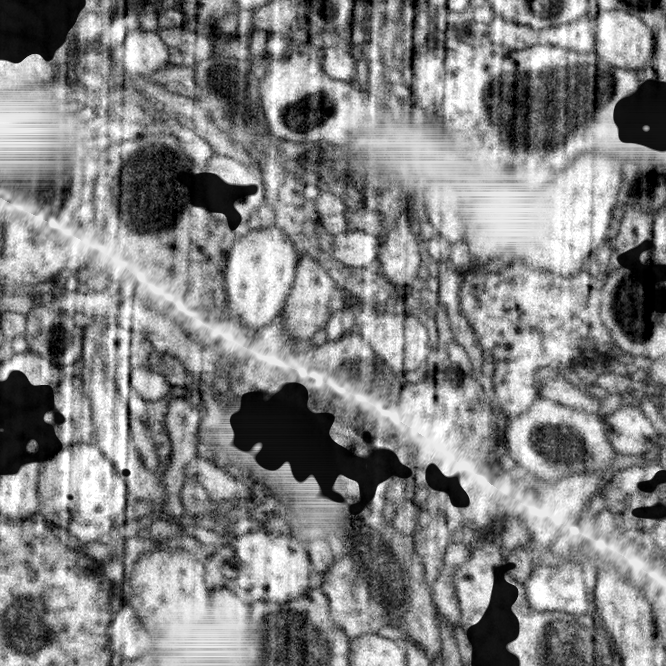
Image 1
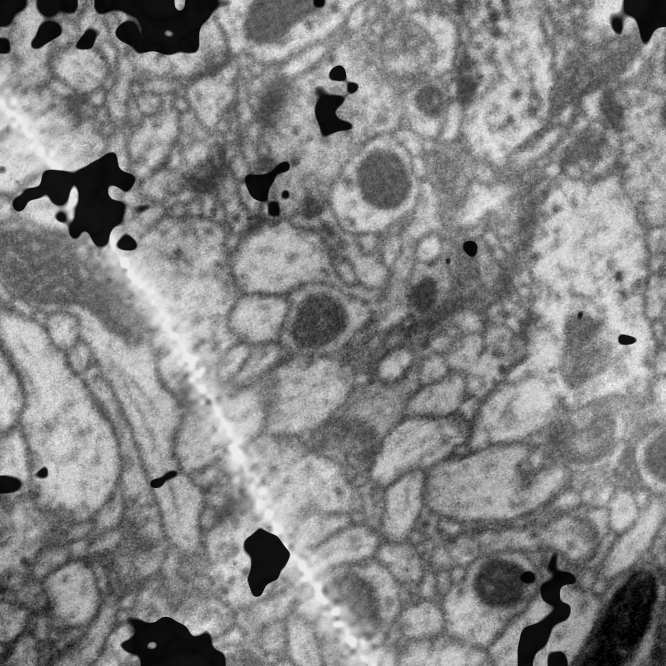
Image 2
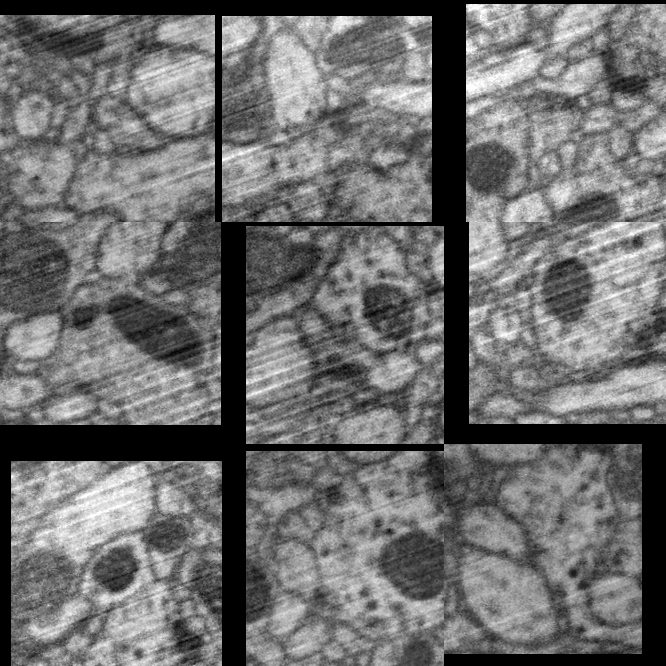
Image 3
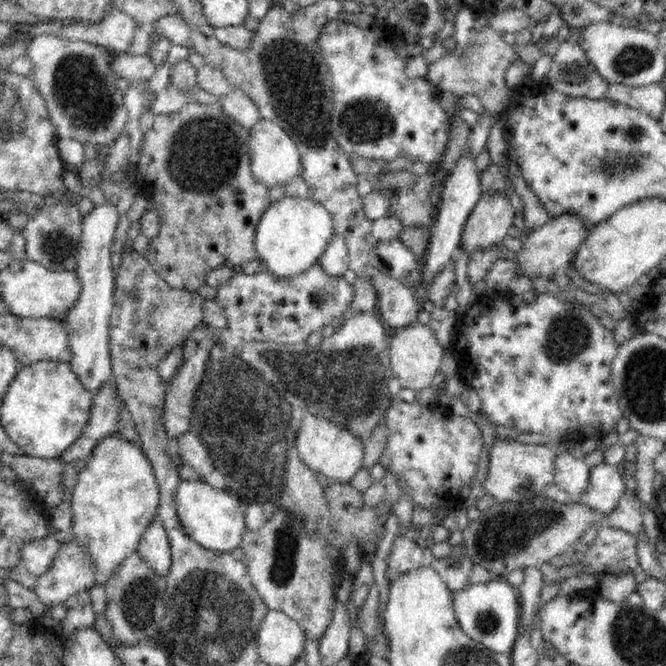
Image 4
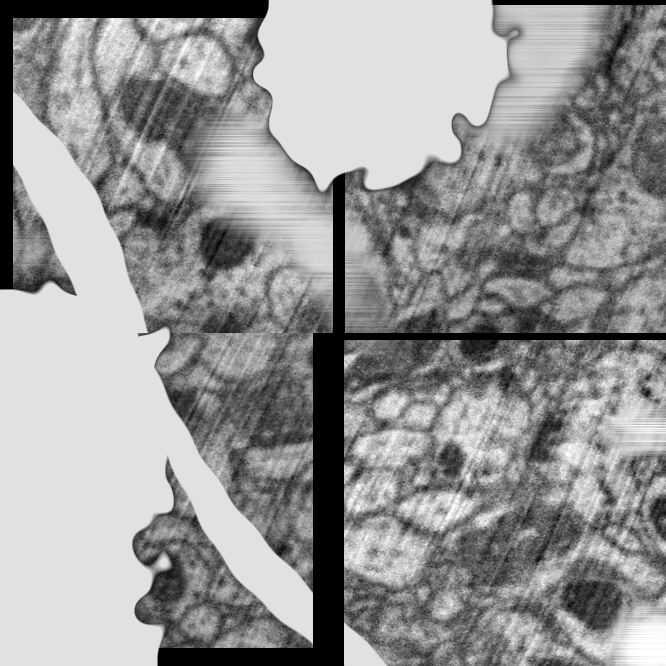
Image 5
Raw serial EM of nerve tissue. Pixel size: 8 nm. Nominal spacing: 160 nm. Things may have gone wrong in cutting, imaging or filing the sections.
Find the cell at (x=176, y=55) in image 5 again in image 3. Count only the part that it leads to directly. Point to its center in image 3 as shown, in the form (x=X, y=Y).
(x=177, y=91)

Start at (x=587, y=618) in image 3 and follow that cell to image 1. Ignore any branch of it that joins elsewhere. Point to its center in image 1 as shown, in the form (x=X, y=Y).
(x=523, y=116)

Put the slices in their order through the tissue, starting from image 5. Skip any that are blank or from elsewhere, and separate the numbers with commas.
5, 2, 1, 4, 3

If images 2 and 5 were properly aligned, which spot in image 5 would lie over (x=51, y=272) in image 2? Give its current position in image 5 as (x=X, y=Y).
(x=161, y=124)

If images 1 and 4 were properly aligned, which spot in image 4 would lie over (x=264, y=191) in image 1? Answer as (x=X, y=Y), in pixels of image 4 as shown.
(x=307, y=185)

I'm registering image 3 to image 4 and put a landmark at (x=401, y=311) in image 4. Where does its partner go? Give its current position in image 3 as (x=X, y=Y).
(x=397, y=395)

